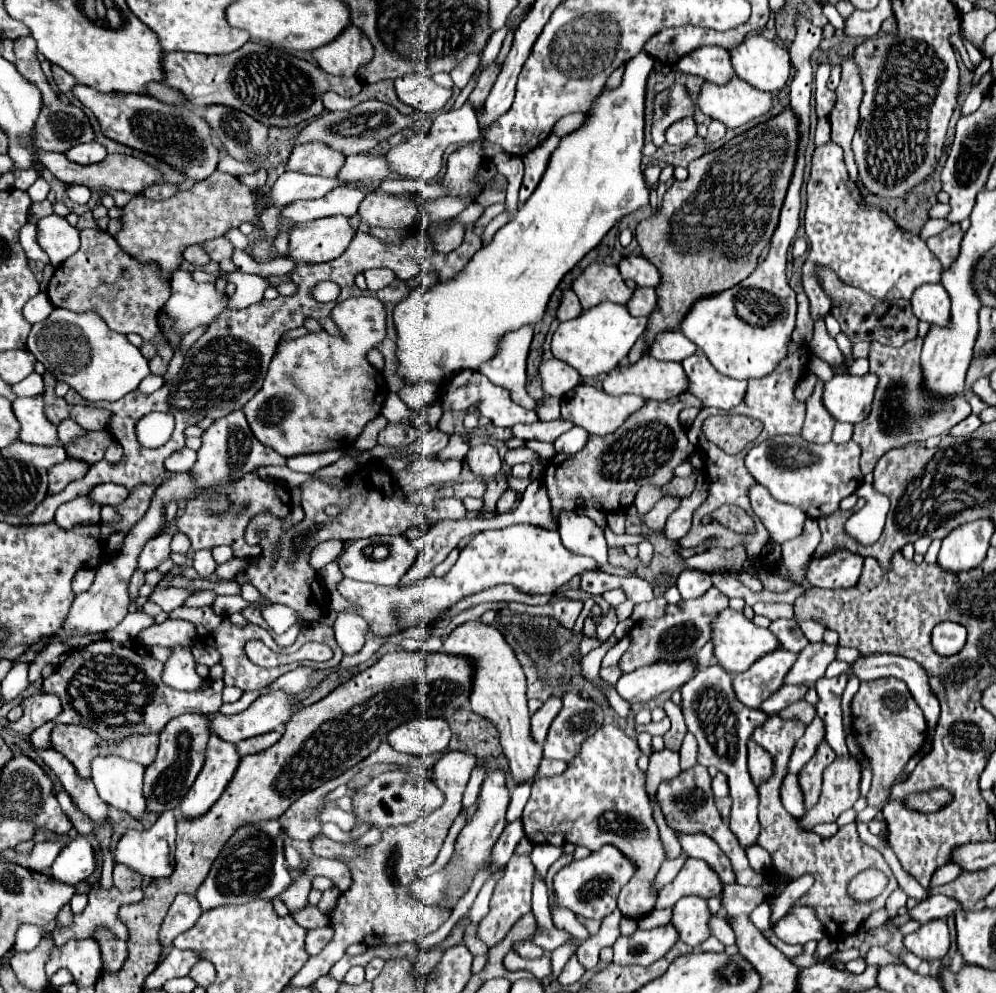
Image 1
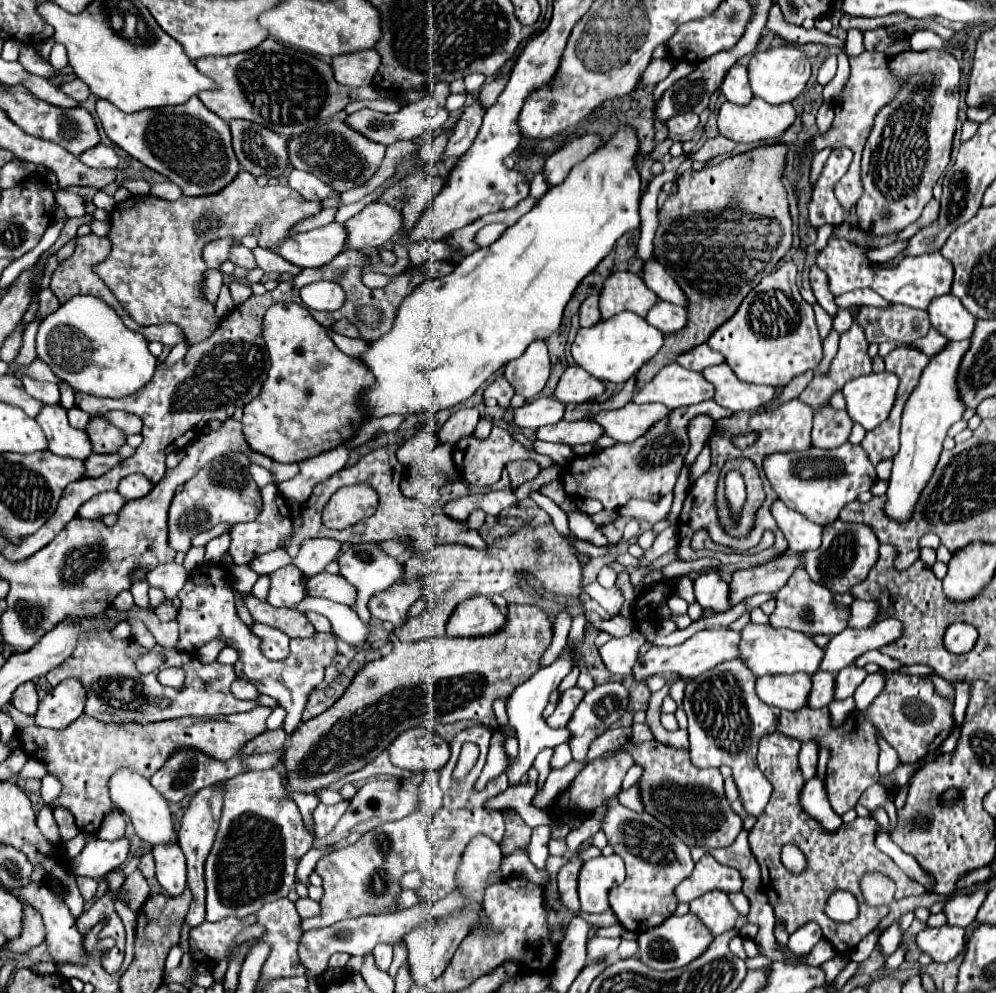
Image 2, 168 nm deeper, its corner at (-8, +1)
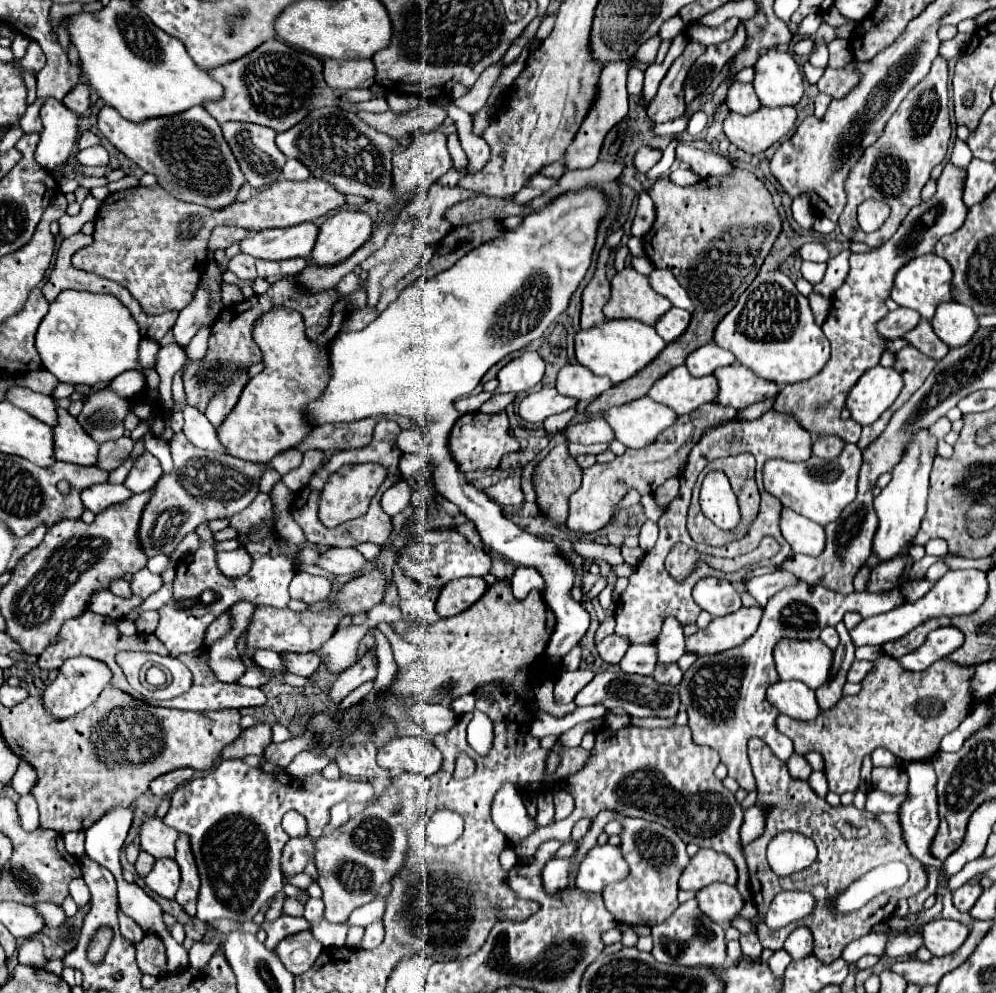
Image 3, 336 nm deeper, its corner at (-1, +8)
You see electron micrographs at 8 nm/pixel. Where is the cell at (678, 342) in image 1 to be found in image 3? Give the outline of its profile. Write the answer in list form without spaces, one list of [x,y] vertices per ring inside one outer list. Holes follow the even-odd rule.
[[[712,343],[696,349],[696,353],[688,357],[686,367],[694,377],[704,377],[704,375],[712,375],[718,367],[726,367],[734,363],[736,363],[736,357],[730,351]]]

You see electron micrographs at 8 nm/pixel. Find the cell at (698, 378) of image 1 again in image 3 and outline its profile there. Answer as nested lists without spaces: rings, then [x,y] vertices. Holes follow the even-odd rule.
[[[740,363],[732,367],[716,369],[714,375],[718,377],[720,383],[718,403],[734,409],[744,409],[752,403],[772,399],[780,391],[780,387],[774,381],[758,377]]]

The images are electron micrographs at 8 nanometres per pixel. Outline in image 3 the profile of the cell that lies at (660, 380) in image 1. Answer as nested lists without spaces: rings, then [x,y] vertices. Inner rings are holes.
[[[684,365],[668,371],[668,375],[656,381],[648,391],[650,399],[668,405],[678,415],[688,415],[700,405],[716,401],[716,395],[718,379],[714,375],[692,377]]]

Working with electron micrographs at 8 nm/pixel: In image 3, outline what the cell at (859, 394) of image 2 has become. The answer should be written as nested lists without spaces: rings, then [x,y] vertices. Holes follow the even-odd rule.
[[[876,365],[860,377],[848,395],[846,407],[860,425],[872,425],[900,395],[902,377],[896,369]]]

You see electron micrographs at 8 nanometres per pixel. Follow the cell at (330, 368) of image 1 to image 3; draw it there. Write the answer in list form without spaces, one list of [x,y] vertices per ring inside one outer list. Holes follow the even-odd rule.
[[[292,309],[268,311],[254,325],[254,339],[264,353],[266,369],[250,379],[236,407],[226,415],[216,433],[228,455],[252,463],[268,463],[274,455],[296,447],[312,431],[304,409],[326,389],[330,365],[326,347],[312,345],[304,337],[302,317]]]

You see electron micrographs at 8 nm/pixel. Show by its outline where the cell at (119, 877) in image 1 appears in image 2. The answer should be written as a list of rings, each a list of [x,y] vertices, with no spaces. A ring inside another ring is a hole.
[[[143,854],[141,860],[139,860],[139,864],[137,864],[137,870],[141,870],[141,874],[147,880],[155,878],[155,862],[153,862],[153,856],[151,854]]]

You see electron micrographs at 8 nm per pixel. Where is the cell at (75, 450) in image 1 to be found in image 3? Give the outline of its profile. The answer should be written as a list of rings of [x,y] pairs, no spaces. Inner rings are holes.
[[[110,385],[88,395],[80,415],[76,417],[82,429],[98,443],[120,439],[124,435],[124,419],[130,413],[128,399],[118,397]]]

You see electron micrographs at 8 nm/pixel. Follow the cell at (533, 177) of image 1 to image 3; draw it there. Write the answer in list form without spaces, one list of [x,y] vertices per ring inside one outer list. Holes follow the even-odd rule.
[[[630,57],[626,61],[612,61],[606,65],[604,73],[600,75],[600,93],[594,101],[594,107],[590,109],[588,117],[584,119],[578,135],[574,137],[572,145],[568,147],[566,151],[566,157],[564,157],[564,163],[568,167],[568,171],[572,169],[588,169],[592,167],[596,161],[598,161],[598,155],[600,155],[600,147],[602,147],[602,141],[606,137],[606,133],[622,119],[626,117],[628,113],[628,93],[626,93],[626,77],[628,77],[628,71],[632,67],[638,67],[640,71],[646,71],[646,63],[638,61],[636,57]]]

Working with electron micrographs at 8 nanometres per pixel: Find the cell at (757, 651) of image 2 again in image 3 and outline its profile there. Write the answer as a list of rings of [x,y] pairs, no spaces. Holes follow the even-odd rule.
[[[820,639],[814,641],[780,641],[774,649],[776,671],[784,681],[802,681],[818,689],[830,681],[834,651]]]

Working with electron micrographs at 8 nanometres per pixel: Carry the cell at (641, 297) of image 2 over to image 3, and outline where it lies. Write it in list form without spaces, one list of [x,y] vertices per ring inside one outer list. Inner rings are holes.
[[[626,267],[612,279],[612,299],[604,307],[604,315],[606,319],[638,319],[654,327],[670,307],[672,303],[650,287],[646,275]]]

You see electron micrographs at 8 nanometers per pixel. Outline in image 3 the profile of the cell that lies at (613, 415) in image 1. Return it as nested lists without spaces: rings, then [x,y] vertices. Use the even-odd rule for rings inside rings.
[[[650,397],[636,399],[628,405],[610,409],[604,419],[612,425],[616,439],[628,449],[642,449],[652,445],[656,437],[672,427],[678,419],[674,409],[658,405]]]

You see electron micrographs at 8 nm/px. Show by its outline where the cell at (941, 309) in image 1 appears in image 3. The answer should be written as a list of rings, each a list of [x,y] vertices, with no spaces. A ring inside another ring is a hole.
[[[960,303],[940,305],[940,309],[936,309],[936,317],[930,323],[934,327],[934,333],[950,349],[966,345],[978,331],[978,317],[972,313],[972,309]]]

